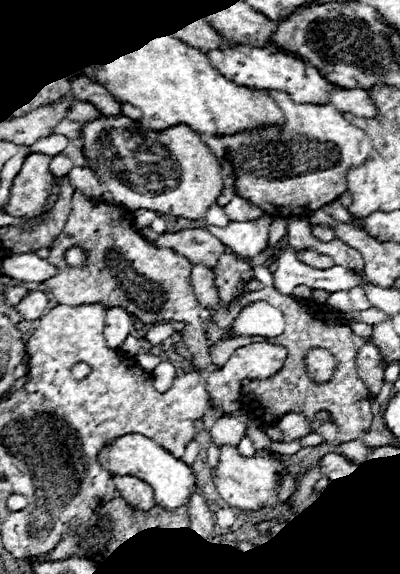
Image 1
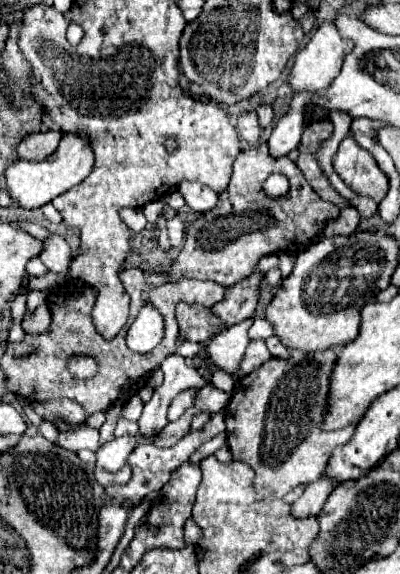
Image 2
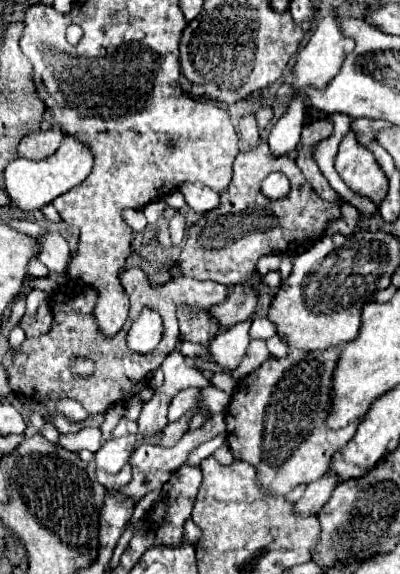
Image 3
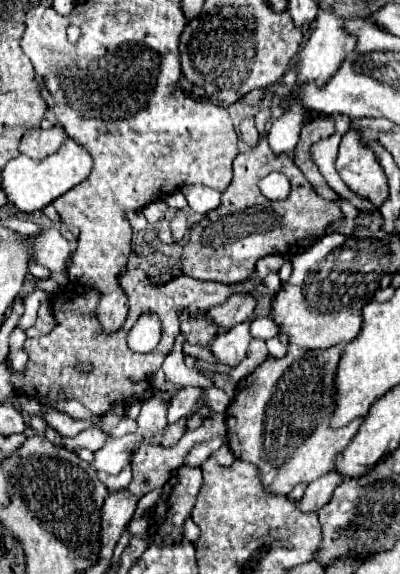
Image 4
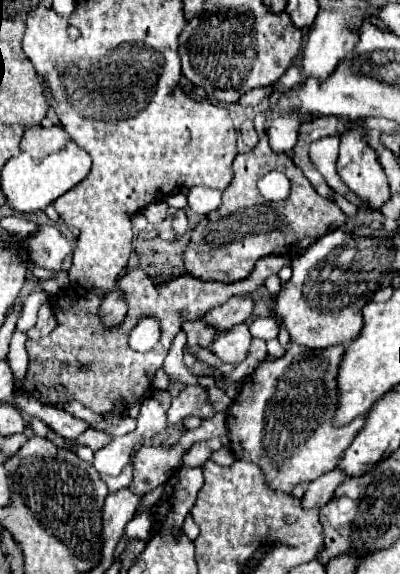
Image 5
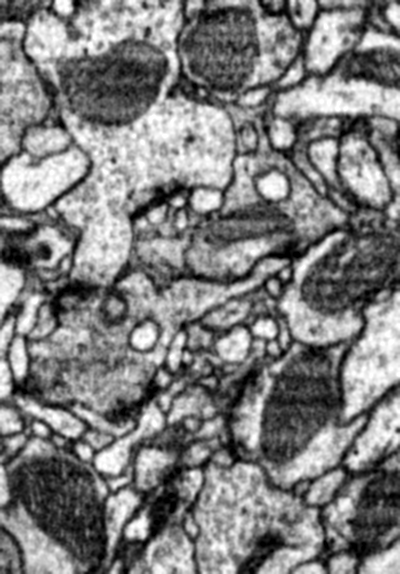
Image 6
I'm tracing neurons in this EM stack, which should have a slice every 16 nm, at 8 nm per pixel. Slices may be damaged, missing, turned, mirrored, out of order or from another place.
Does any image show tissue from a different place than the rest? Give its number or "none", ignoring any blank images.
none

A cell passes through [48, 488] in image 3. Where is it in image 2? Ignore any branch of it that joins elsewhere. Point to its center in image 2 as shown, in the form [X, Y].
[53, 501]

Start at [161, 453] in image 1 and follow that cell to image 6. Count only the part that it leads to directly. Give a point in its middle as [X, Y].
[29, 185]

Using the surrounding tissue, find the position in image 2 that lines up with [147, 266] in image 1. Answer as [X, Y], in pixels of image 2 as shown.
[240, 247]

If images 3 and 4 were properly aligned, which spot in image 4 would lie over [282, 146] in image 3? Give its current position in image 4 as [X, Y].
[282, 146]

